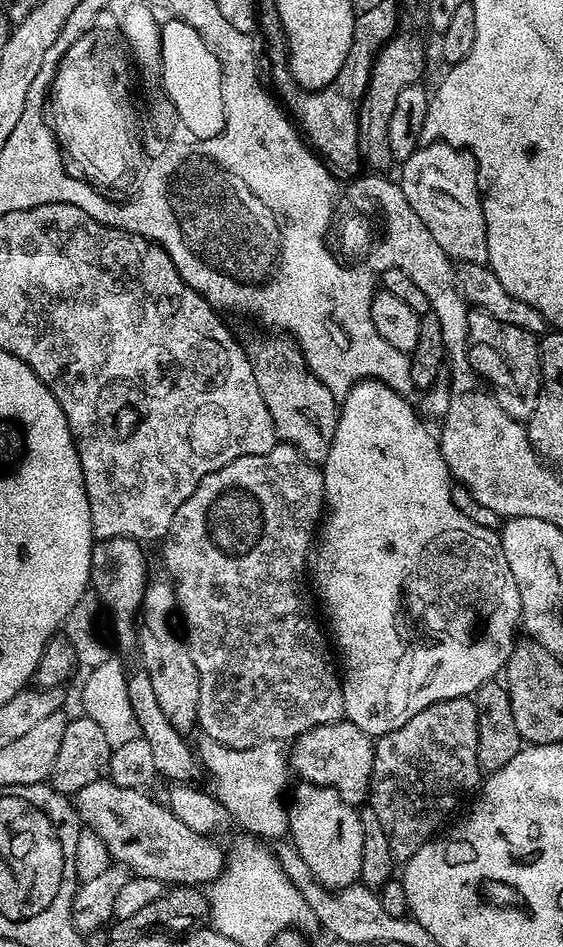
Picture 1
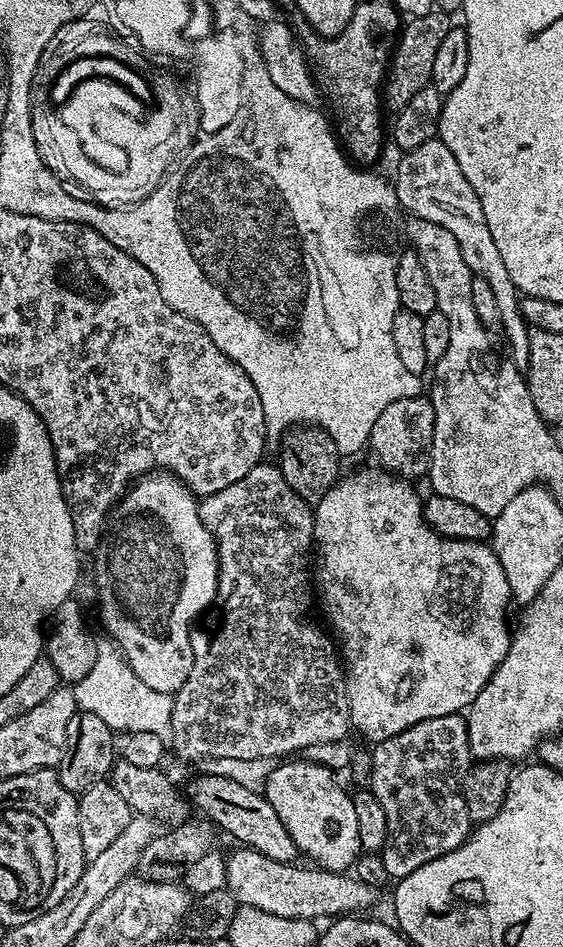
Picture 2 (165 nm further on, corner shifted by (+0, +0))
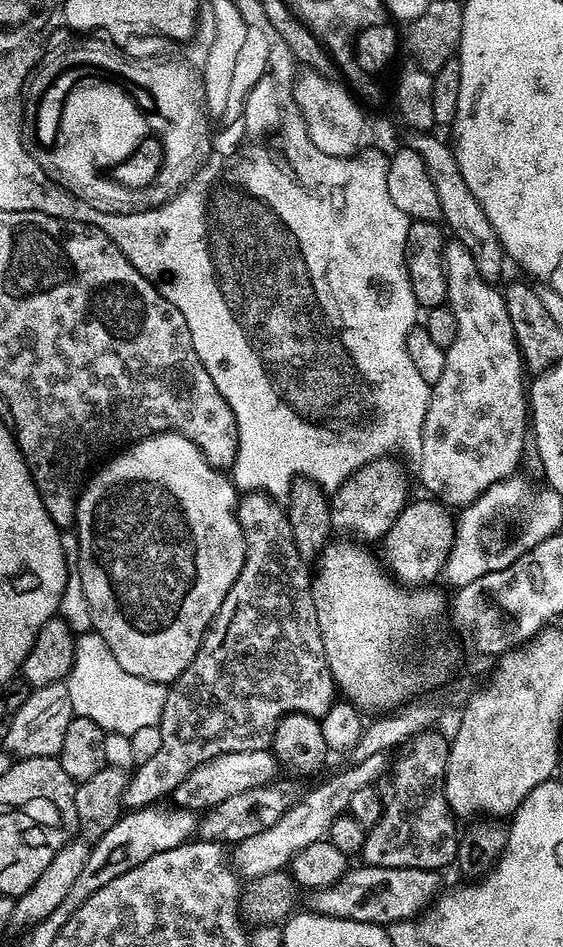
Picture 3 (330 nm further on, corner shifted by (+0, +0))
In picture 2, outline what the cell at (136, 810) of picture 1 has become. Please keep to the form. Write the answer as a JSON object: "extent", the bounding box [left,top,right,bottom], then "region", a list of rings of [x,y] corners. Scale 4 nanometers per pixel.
{"extent":[226,846,378,922],"region":[[[236,846],[233,849],[233,852],[229,851],[226,856],[228,861],[226,866],[226,887],[228,893],[236,899],[237,905],[246,908],[266,910],[266,914],[278,914],[280,918],[320,922],[323,916],[339,918],[349,914],[363,913],[363,908],[370,907],[375,902],[376,896],[378,896],[377,889],[359,880],[355,874],[327,872],[325,868],[315,866],[299,868],[299,863],[283,864],[282,862],[274,862],[274,858],[266,858],[266,854],[258,854],[258,850],[253,848]]]}

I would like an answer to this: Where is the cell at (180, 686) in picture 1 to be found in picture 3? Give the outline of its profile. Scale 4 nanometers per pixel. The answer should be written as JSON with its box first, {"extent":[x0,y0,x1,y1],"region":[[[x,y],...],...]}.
{"extent":[74,432,246,686],"region":[[[157,432],[155,436],[147,436],[145,440],[138,440],[135,444],[129,444],[123,450],[117,451],[104,463],[99,465],[100,476],[89,475],[88,485],[86,480],[76,497],[74,531],[78,538],[78,565],[74,571],[82,578],[82,590],[86,590],[86,602],[90,606],[93,629],[102,636],[110,653],[118,660],[118,665],[126,670],[126,674],[138,675],[152,683],[168,686],[175,677],[184,673],[190,662],[194,662],[200,643],[204,641],[205,632],[215,621],[230,586],[238,578],[244,565],[246,538],[236,517],[238,489],[221,469],[215,468],[205,458],[202,450],[198,450],[198,446],[190,442],[190,438],[180,432]]]}

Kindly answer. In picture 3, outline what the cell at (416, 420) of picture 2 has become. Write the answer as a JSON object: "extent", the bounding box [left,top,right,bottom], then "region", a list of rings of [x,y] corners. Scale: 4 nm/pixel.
{"extent":[328,458,410,542],"region":[[[381,458],[362,466],[342,485],[331,493],[328,509],[333,529],[345,532],[345,537],[356,542],[383,541],[384,535],[394,526],[394,518],[410,502],[408,476],[396,458]]]}

